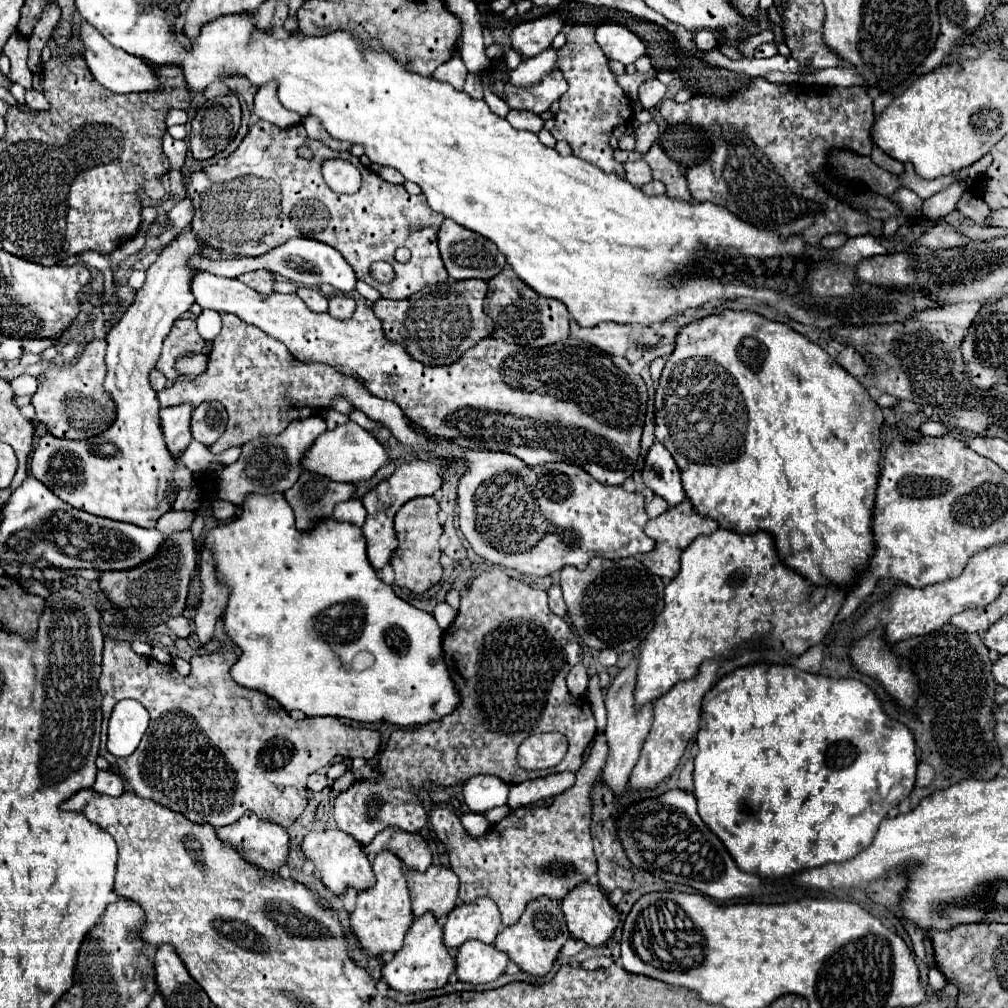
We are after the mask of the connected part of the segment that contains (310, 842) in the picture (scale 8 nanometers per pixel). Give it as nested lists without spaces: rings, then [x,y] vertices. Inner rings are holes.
[[[323,830],[323,832],[309,832],[301,844],[301,850],[305,858],[315,862],[317,878],[337,896],[343,896],[347,888],[355,888],[357,892],[363,892],[373,886],[373,870],[367,854],[363,854],[363,846],[351,838],[349,834],[341,830]]]

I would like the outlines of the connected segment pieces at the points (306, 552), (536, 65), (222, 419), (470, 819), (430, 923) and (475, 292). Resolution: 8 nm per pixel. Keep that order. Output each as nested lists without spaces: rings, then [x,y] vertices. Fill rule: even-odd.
[[[251,494],[243,504],[241,516],[229,524],[213,528],[205,546],[215,554],[219,580],[231,588],[231,598],[225,610],[225,630],[243,652],[237,664],[231,666],[231,678],[239,682],[239,686],[259,690],[275,698],[289,712],[301,710],[307,716],[389,722],[399,728],[441,720],[461,704],[455,682],[443,660],[443,630],[437,626],[433,614],[403,602],[395,596],[391,586],[377,578],[377,572],[369,566],[365,538],[359,526],[329,518],[321,522],[313,534],[301,534],[293,526],[293,510],[285,506],[283,494]],[[309,634],[317,634],[319,640],[333,646],[345,670],[355,668],[361,672],[351,672],[349,678],[329,682],[281,674],[277,666],[281,666],[289,654],[297,654],[297,650],[305,646],[305,640],[309,640]]]
[[[549,48],[525,62],[519,64],[519,68],[511,70],[509,72],[509,80],[511,84],[515,86],[531,86],[531,84],[537,84],[543,74],[549,74],[551,68],[555,66],[555,60],[557,60],[557,50]]]
[[[205,402],[193,412],[191,432],[193,438],[205,446],[211,446],[223,432],[227,424],[227,410],[221,402]]]
[[[475,812],[463,814],[463,816],[461,816],[461,822],[463,822],[463,826],[467,828],[467,832],[469,832],[471,836],[483,836],[483,834],[487,832],[487,828],[489,828],[487,818],[485,818],[483,814],[475,814]]]
[[[423,914],[421,918],[413,920],[411,928],[405,934],[403,948],[393,956],[391,962],[383,966],[381,976],[391,990],[403,994],[415,994],[445,986],[451,972],[455,972],[455,958],[449,954],[449,950],[443,944],[443,928],[437,924],[433,914]]]
[[[449,278],[441,286],[421,290],[405,300],[379,298],[371,308],[381,320],[387,340],[401,344],[423,366],[447,366],[457,362],[479,340],[491,336],[493,320],[483,312],[485,294],[485,280],[457,282]]]

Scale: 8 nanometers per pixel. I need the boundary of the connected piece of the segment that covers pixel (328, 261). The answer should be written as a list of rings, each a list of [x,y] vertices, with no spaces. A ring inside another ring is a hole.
[[[289,238],[285,244],[257,258],[227,258],[227,260],[209,260],[209,258],[199,260],[197,258],[195,264],[199,266],[199,270],[207,270],[207,272],[213,272],[217,276],[227,276],[227,278],[237,278],[243,272],[253,272],[253,270],[263,268],[263,270],[269,270],[277,278],[291,280],[301,286],[319,286],[325,282],[343,294],[351,292],[357,282],[353,268],[345,262],[345,258],[335,248],[329,248],[325,242],[319,242],[315,238]]]

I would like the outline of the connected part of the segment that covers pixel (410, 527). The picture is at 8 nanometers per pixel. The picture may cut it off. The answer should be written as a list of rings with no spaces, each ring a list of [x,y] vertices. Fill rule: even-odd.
[[[433,496],[409,500],[397,512],[395,532],[397,532],[397,538],[399,538],[399,548],[393,552],[391,566],[395,570],[395,584],[399,588],[407,588],[415,594],[421,594],[441,580],[443,568],[441,568],[441,562],[439,562],[439,556],[441,556],[439,536],[441,536],[443,528],[439,524],[437,512],[439,512],[439,504]]]

